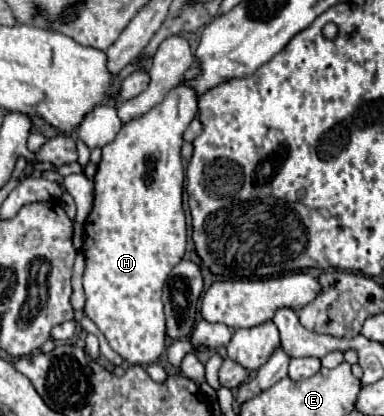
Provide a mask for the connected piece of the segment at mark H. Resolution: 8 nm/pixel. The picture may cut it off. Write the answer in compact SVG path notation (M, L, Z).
M183 80L167 92L167 96L151 108L147 114L123 124L115 140L103 146L103 156L95 174L95 202L85 220L85 244L87 270L83 276L83 288L87 294L85 314L105 334L109 346L131 364L151 364L165 348L163 332L163 302L161 290L185 254L185 212L181 206L185 172L181 166L181 136L197 114L195 92L183 84Z

